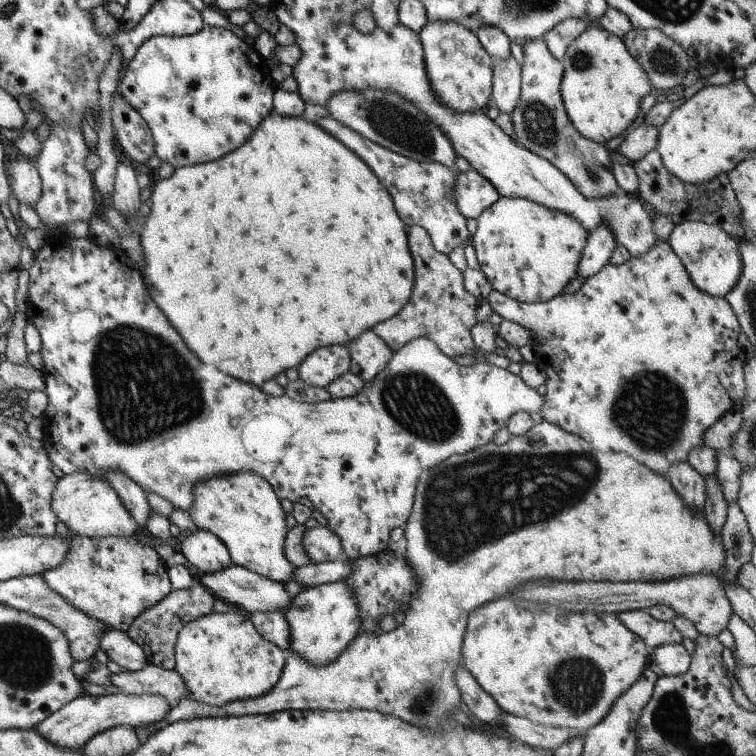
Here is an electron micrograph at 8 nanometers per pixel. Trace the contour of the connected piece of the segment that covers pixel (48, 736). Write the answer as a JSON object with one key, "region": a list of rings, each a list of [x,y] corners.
{"region":[[[85,693],[82,696],[73,698],[59,710],[49,714],[47,718],[41,720],[35,726],[35,732],[41,734],[47,742],[55,744],[57,748],[69,748],[69,750],[79,750],[91,736],[114,728],[115,726],[125,726],[136,730],[145,728],[157,722],[163,722],[165,714],[171,710],[169,702],[157,694],[106,694],[105,696],[90,696]]]}

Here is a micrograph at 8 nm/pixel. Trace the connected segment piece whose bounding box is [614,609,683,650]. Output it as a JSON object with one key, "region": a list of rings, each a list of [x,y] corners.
{"region":[[[645,609],[621,612],[614,616],[630,632],[641,638],[649,650],[663,644],[679,644],[683,640],[671,622],[657,621]]]}

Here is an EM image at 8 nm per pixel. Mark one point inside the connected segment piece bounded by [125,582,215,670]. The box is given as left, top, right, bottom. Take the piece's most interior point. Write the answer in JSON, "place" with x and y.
{"place":[155,630]}

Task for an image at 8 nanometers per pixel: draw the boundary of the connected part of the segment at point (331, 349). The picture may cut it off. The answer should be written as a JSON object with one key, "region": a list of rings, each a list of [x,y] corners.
{"region":[[[325,346],[311,352],[297,366],[298,379],[308,386],[325,389],[335,378],[347,373],[349,366],[347,346]]]}

